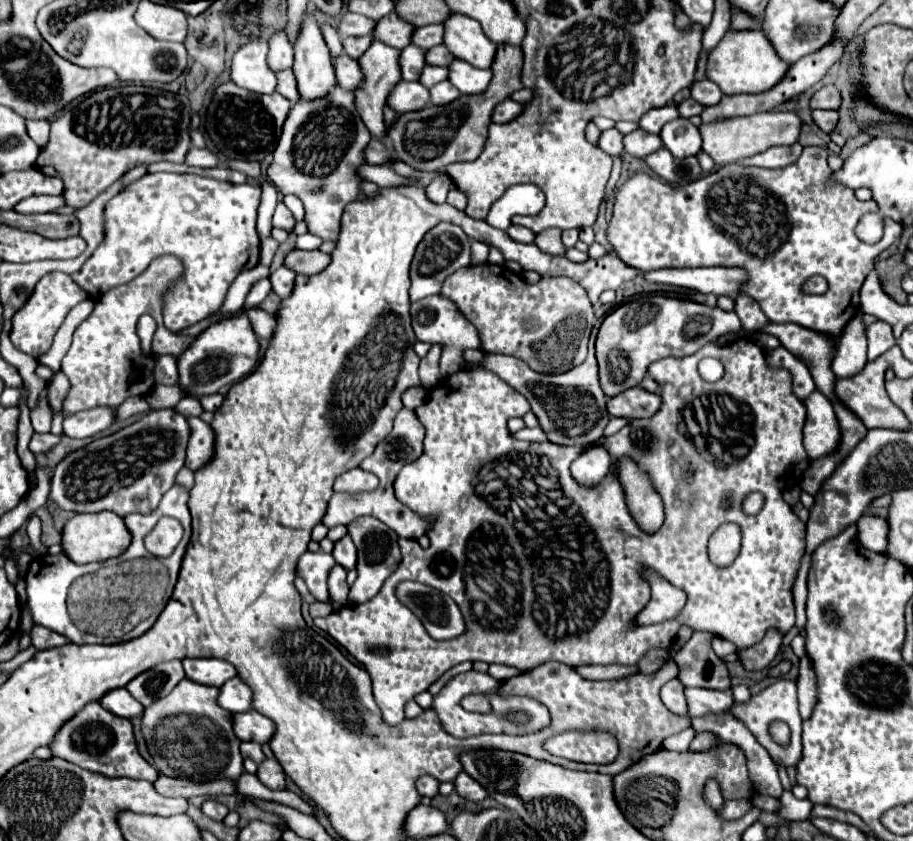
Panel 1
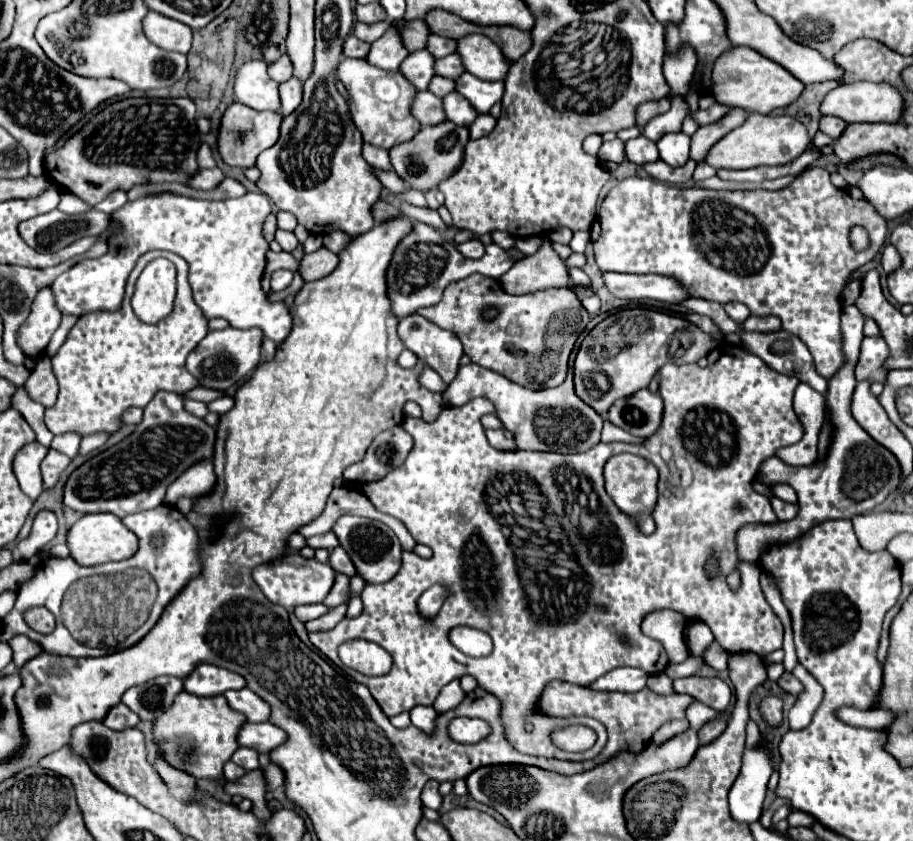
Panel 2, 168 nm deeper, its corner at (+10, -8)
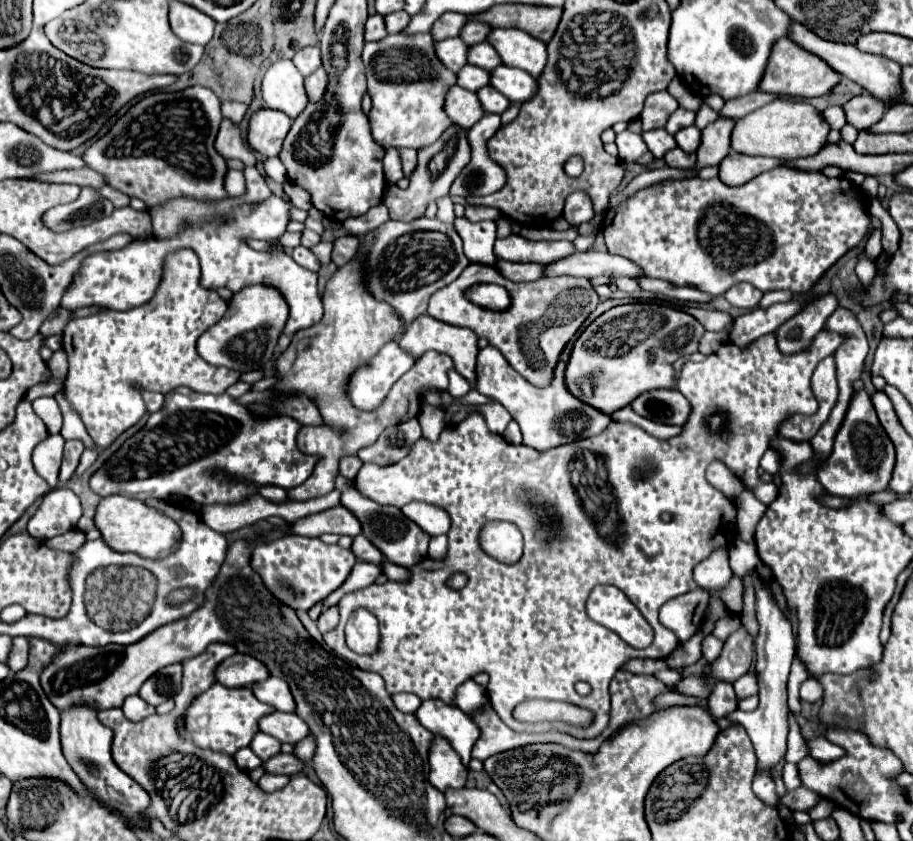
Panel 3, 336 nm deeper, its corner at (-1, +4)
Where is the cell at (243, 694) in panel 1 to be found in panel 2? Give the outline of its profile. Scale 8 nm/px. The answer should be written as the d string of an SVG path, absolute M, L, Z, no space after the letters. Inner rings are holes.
M250 688L230 690L224 696L228 698L228 704L234 710L246 714L248 722L268 722L270 720L270 704L266 704L266 700L262 700Z

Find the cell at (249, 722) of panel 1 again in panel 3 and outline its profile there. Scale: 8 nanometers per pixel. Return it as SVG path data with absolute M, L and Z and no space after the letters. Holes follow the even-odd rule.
M271 712L259 720L259 730L279 742L295 744L309 734L307 724L295 712Z

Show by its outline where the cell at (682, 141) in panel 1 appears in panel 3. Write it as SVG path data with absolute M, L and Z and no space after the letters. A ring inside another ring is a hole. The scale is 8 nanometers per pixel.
M687 126L687 128L681 128L677 134L675 134L675 140L677 140L677 146L683 150L683 152L695 152L699 148L699 142L701 142L701 130L697 126Z

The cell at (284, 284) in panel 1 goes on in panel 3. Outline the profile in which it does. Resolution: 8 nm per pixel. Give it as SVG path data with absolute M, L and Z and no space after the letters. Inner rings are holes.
M297 246L297 248L293 248L291 250L291 256L293 256L293 260L301 266L301 268L305 268L305 270L311 270L311 272L317 272L319 270L319 262L317 262L317 258L311 254L311 250L307 250L305 246Z

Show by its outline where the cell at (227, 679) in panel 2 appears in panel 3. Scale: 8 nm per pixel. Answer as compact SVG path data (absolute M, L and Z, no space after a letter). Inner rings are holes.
M233 654L215 668L215 680L229 688L251 686L265 678L269 678L267 668L253 656L245 656L245 654Z

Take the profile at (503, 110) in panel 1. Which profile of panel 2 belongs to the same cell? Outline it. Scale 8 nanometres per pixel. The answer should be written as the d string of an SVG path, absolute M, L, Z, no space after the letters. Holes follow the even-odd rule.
M480 114L474 120L474 124L470 126L470 138L476 140L476 138L482 138L482 136L490 134L490 130L494 128L494 124L496 124L496 120L490 114Z

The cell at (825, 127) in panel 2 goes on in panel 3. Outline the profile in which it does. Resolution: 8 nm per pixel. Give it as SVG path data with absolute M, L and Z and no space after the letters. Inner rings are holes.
M863 92L851 98L849 102L845 102L843 112L845 112L847 124L855 126L857 130L863 130L863 128L871 128L873 124L877 124L877 120L881 120L881 116L885 114L885 106L875 96Z

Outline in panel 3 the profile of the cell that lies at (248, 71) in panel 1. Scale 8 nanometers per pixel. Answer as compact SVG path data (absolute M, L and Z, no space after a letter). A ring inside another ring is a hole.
M277 60L267 68L261 82L261 94L267 108L281 110L289 118L295 118L307 102L303 76L291 60Z

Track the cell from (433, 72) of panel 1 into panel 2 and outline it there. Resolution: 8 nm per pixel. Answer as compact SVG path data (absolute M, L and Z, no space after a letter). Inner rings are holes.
M434 76L432 78L432 82L430 82L430 92L434 92L436 96L446 96L446 94L450 94L452 90L454 90L454 80L450 80L450 78L442 78L442 76Z

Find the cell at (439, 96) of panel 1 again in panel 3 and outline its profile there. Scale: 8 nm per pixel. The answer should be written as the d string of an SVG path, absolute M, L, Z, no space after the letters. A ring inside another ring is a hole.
M483 86L477 90L477 98L483 106L485 112L495 112L495 114L501 114L503 110L507 110L507 106L511 104L503 94L499 94L493 86Z

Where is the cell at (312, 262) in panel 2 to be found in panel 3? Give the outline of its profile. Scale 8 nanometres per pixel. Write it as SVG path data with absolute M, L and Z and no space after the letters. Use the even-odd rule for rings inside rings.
M339 236L333 240L333 252L331 252L331 262L335 266L347 264L359 248L359 238L355 236Z

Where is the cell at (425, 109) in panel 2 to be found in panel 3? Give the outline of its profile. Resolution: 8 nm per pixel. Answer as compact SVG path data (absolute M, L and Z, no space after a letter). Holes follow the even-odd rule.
M457 84L451 86L449 92L445 94L443 110L455 124L461 124L461 128L467 128L467 130L485 114L477 100L477 94Z

